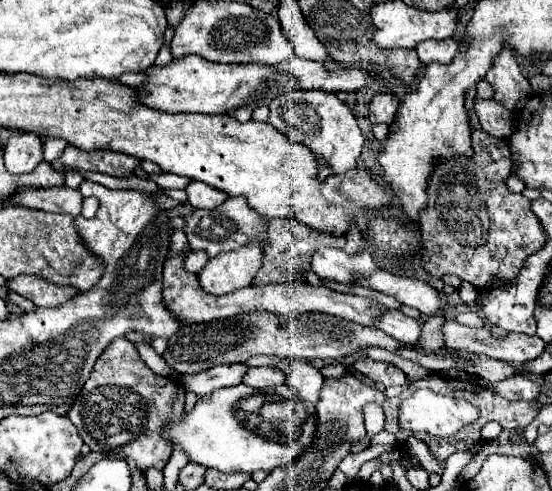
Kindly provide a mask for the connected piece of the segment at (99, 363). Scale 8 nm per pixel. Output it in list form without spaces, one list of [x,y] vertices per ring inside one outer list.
[[[117,338],[98,356],[68,418],[90,450],[106,454],[106,448],[112,448],[118,456],[134,458],[136,466],[142,470],[148,470],[150,466],[162,470],[172,454],[172,444],[162,438],[162,428],[168,420],[178,420],[182,414],[184,392],[180,400],[180,386],[174,380],[154,374],[126,338]]]

